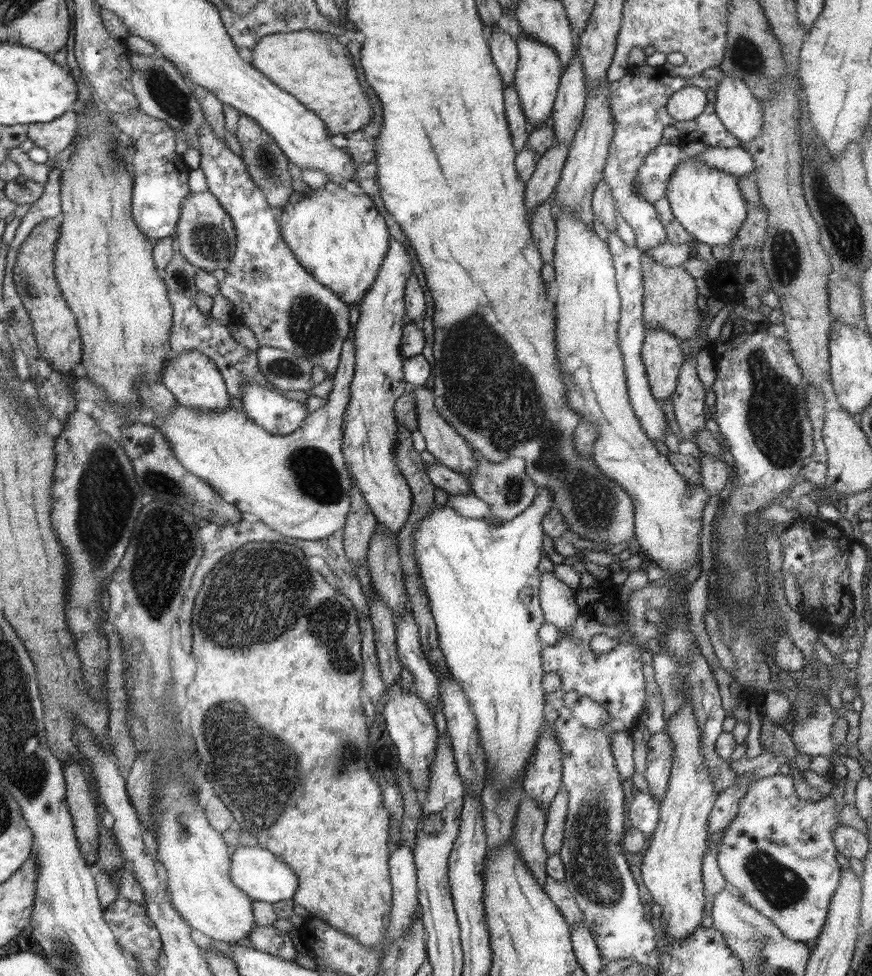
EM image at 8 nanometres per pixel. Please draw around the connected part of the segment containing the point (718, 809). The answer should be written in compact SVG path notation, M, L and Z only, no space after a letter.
M738 782L728 790L721 792L716 798L714 809L708 814L708 835L722 832L737 816L740 799L746 795L748 784Z

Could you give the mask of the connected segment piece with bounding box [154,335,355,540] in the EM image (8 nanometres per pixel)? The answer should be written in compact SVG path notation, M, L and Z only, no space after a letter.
M352 335L346 338L340 364L334 375L334 388L328 403L308 414L304 425L289 435L273 435L254 423L244 412L233 407L222 412L204 412L176 403L176 408L164 418L156 417L154 427L171 444L176 460L207 483L226 501L241 512L250 512L272 530L288 538L322 540L343 529L350 510L351 477L341 449L343 443L343 416L349 403L349 386L355 371L355 348Z

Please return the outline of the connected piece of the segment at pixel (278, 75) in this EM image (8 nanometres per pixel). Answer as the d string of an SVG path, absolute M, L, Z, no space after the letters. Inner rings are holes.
M313 30L279 32L263 36L251 51L251 65L321 117L331 136L356 132L374 118L370 99L358 81L353 57L340 38Z

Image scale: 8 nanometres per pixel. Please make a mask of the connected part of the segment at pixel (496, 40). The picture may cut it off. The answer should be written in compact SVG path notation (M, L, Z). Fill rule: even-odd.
M498 25L487 29L488 46L505 88L515 82L519 52L513 36Z

